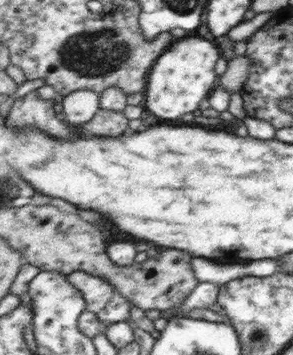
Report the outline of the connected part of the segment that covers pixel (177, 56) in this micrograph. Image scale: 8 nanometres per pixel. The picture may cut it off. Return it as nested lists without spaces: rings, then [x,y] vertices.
[[[184,38],[178,40],[176,46],[170,46],[168,54],[152,67],[152,78],[148,78],[148,90],[144,91],[144,107],[152,116],[160,120],[178,120],[182,114],[197,110],[202,102],[209,102],[210,94],[218,86],[220,70],[216,70],[216,62],[220,62],[222,50],[217,42],[208,38]]]

